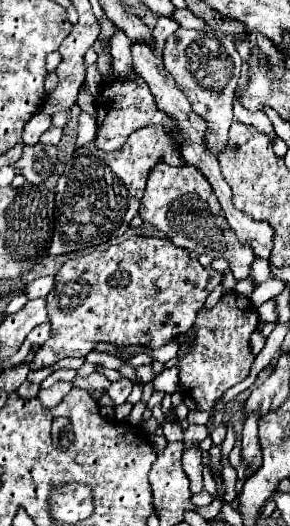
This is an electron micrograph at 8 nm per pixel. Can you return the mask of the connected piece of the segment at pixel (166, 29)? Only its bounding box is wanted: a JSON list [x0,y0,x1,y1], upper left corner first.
[153,17,179,54]

